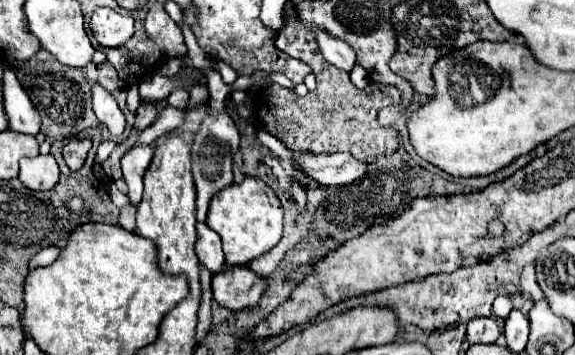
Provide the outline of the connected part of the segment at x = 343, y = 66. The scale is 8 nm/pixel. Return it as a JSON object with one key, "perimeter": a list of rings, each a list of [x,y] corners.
{"perimeter":[[[310,28],[310,32],[316,36],[318,48],[322,52],[322,56],[334,64],[336,68],[350,72],[352,66],[356,64],[356,54],[354,48],[348,46],[346,42],[342,42],[340,38],[334,38],[332,34],[326,34],[326,30],[318,30],[318,28]]]}

